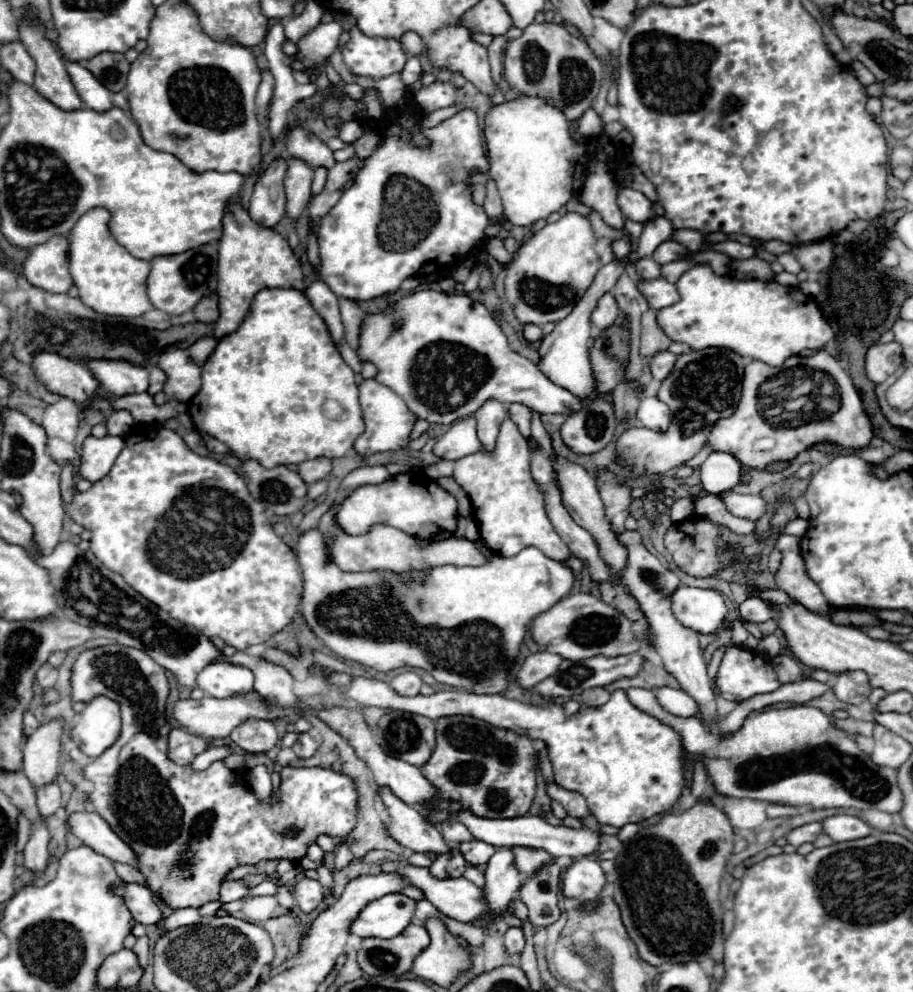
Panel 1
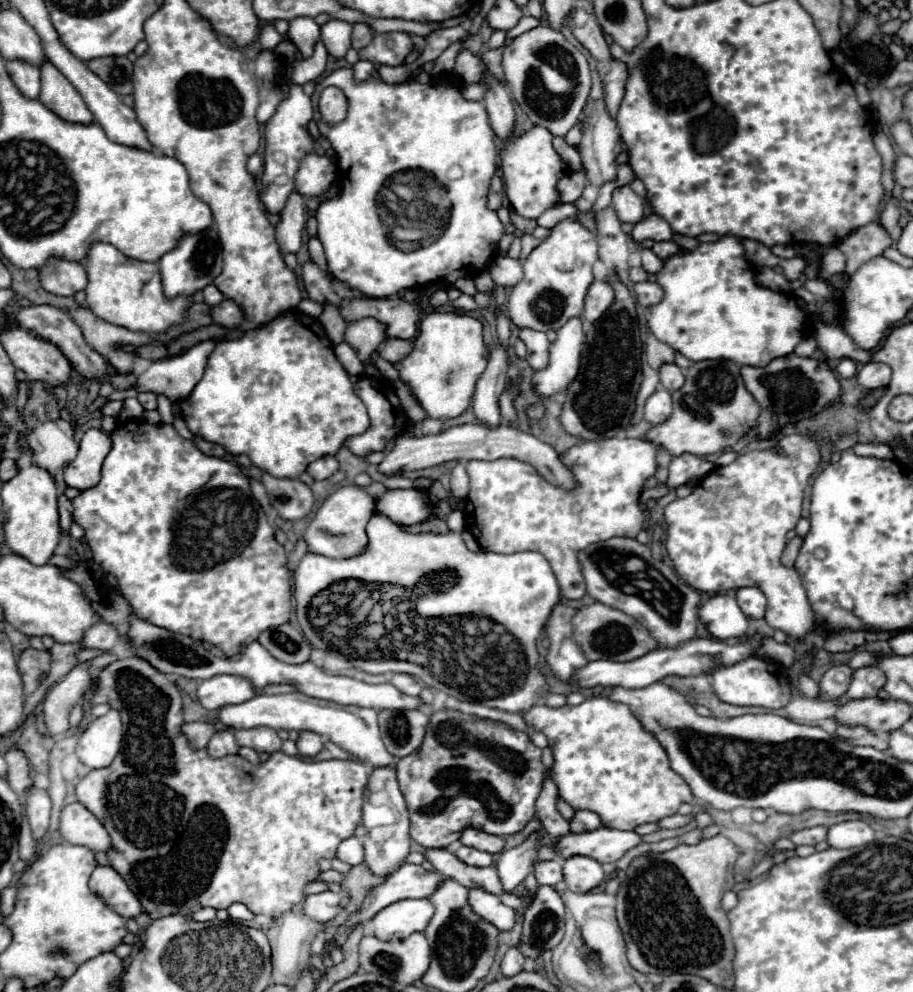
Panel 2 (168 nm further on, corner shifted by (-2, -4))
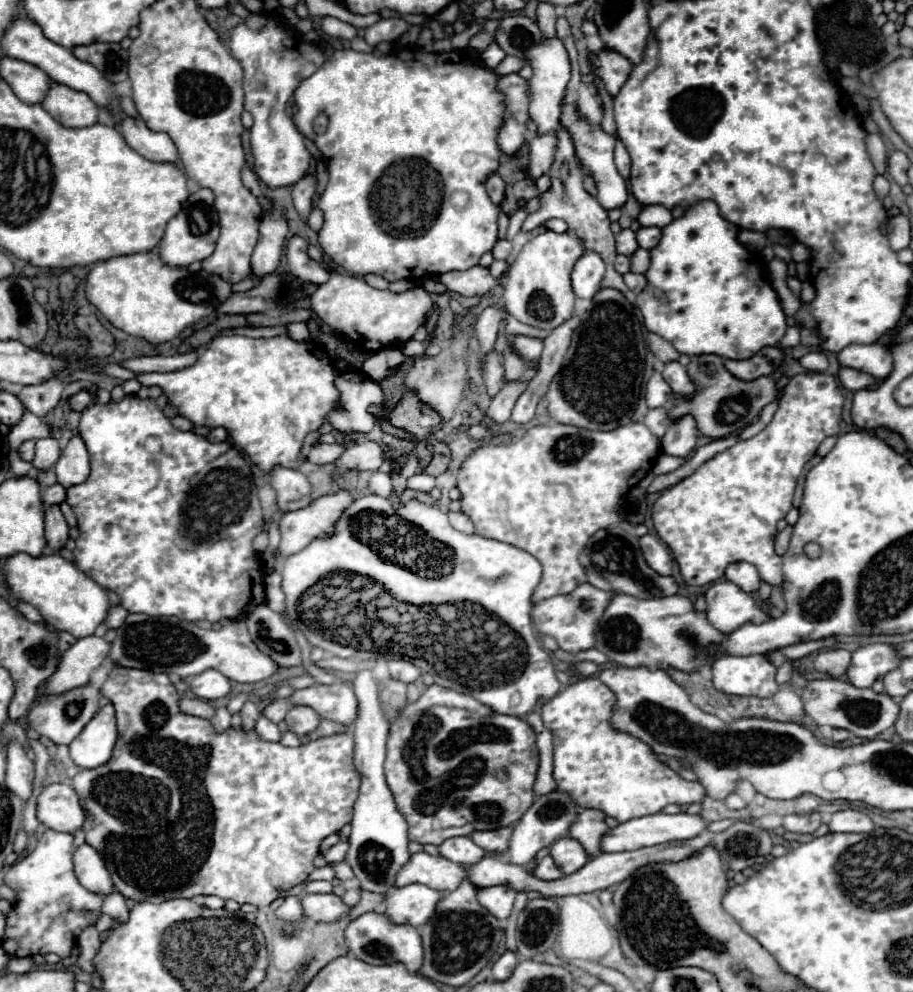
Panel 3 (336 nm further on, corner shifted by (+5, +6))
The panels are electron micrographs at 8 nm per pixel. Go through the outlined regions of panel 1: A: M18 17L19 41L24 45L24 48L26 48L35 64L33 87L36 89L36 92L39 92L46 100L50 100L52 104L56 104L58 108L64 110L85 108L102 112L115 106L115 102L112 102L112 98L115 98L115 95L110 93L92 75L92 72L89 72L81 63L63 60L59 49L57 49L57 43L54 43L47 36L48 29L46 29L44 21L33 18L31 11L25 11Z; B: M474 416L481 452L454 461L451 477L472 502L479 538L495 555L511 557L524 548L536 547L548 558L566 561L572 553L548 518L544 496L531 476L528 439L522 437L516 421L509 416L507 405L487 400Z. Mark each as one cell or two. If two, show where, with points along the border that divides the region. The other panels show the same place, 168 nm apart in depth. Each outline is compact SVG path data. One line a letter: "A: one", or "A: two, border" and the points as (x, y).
A: two, border (65, 61), (63, 63), (65, 70), (84, 107)
B: two, border (508, 415), (504, 417), (499, 425), (495, 448), (489, 453), (481, 451)

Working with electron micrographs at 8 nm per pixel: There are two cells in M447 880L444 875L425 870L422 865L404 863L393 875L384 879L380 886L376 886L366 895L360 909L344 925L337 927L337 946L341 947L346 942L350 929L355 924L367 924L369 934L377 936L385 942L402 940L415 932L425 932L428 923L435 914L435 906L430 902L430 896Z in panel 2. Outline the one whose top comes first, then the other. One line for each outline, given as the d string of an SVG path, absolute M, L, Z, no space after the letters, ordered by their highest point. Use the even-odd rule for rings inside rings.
M404 863L399 870L393 872L393 875L386 877L380 886L376 886L376 888L366 895L366 899L364 899L360 905L360 909L352 914L352 916L348 917L348 921L346 921L344 925L337 927L337 946L341 947L342 944L346 942L346 937L348 937L350 929L353 928L355 924L368 924L370 919L378 915L378 912L381 912L386 906L390 906L390 904L394 904L394 902L398 902L399 900L429 899L430 896L434 895L434 891L444 883L444 880L447 880L445 876L435 869L429 872L425 870L422 865L418 866Z
M430 899L399 900L370 919L367 930L379 940L396 942L412 933L425 932L434 914L435 906Z

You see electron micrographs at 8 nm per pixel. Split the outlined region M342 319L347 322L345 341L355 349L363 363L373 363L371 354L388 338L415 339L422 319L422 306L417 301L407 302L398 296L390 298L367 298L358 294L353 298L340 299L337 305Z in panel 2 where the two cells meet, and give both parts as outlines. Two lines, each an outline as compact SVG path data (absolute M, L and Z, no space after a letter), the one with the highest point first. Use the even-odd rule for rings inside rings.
M358 294L353 298L340 299L337 308L347 324L369 317L377 320L385 327L388 338L415 339L419 333L422 306L417 301L407 302L398 296L367 298Z
M362 318L357 322L347 324L345 341L355 349L358 358L363 363L373 363L371 354L378 349L378 345L386 340L385 327L372 318Z

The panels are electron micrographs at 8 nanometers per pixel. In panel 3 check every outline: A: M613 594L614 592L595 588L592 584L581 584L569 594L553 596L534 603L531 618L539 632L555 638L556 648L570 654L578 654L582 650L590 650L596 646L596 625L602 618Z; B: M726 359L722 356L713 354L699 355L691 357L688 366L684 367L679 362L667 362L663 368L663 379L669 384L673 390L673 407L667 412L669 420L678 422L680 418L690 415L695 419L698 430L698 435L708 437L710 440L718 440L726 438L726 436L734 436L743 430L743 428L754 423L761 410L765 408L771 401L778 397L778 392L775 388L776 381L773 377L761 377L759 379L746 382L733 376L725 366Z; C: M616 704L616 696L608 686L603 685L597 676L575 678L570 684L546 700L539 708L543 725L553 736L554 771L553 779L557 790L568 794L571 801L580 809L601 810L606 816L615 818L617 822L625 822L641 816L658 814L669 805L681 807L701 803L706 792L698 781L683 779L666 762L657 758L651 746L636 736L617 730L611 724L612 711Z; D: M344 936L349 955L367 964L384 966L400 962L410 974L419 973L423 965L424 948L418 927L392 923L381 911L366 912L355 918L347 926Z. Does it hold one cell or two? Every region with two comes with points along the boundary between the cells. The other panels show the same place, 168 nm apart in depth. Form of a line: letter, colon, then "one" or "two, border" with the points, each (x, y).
A: one
B: two, border (686, 367), (686, 374), (694, 386), (694, 391), (691, 396), (683, 394), (674, 395)
C: one
D: one

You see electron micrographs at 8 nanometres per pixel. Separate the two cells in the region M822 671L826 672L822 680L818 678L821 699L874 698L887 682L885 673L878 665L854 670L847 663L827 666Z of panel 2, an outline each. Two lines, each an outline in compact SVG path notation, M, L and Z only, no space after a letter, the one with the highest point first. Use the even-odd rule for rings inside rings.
M849 664L832 665L824 668L822 680L818 678L821 699L842 700L845 697L854 669Z
M878 665L858 668L853 672L850 687L848 687L844 699L877 697L879 690L883 689L886 682L886 675Z

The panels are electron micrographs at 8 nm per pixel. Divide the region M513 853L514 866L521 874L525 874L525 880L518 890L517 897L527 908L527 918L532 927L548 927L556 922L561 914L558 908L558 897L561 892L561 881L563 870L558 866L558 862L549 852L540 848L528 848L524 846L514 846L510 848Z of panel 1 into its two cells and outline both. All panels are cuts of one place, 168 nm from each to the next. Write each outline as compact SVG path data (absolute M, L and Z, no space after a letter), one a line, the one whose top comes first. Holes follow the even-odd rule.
M514 846L510 848L510 851L513 853L515 868L526 876L536 872L536 869L542 868L544 864L548 864L554 860L549 852L540 848Z
M554 859L523 880L517 897L527 908L532 927L548 927L559 919L558 894L562 877L563 870Z

